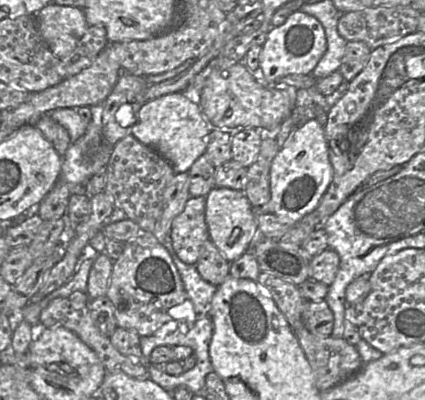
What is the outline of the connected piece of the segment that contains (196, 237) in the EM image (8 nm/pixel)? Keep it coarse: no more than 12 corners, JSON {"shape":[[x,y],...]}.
{"shape":[[205,197],[187,200],[172,222],[178,258],[196,264],[209,239]]}

